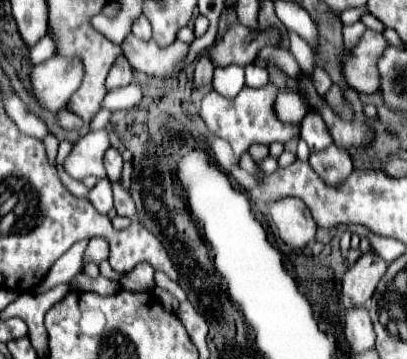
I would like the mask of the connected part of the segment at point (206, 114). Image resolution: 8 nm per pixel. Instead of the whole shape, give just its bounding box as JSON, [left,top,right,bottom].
[199,80,299,160]

